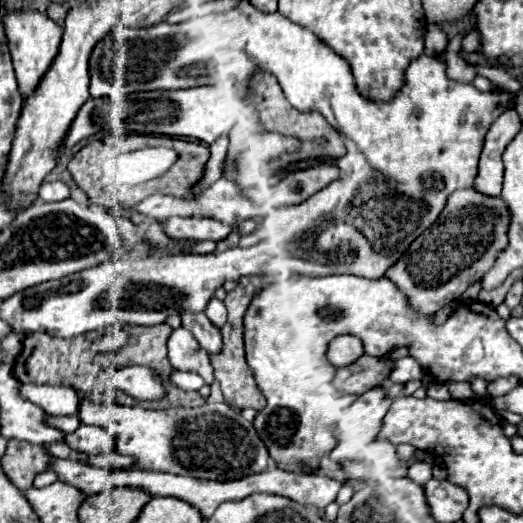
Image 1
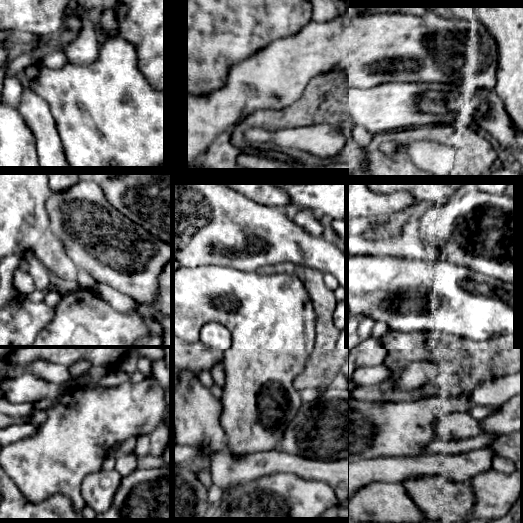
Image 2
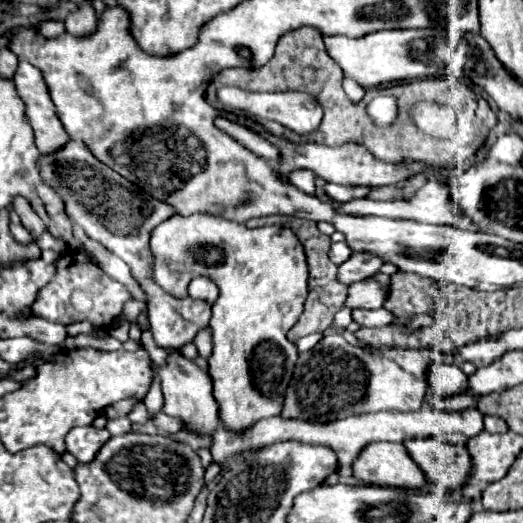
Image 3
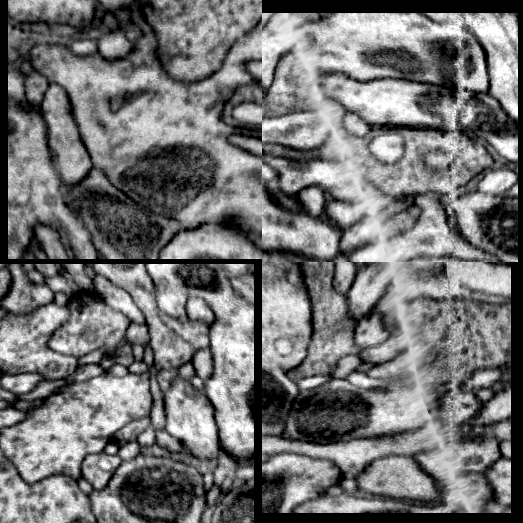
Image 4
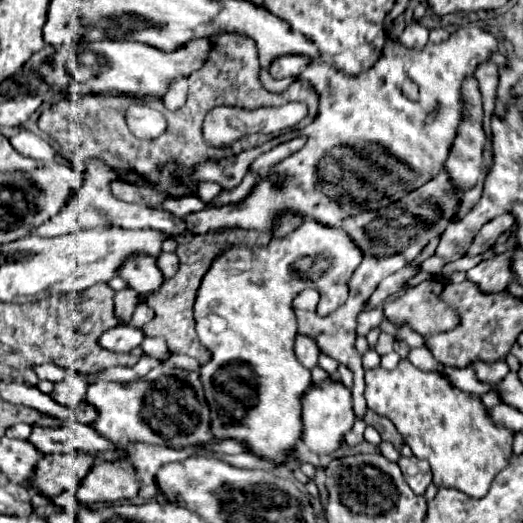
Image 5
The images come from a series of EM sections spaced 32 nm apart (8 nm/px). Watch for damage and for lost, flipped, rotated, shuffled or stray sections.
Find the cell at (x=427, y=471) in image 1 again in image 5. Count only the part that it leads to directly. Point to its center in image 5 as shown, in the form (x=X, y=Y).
(x=388, y=451)

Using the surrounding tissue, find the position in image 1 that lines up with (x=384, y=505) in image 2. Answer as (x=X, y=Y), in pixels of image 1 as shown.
(x=161, y=521)

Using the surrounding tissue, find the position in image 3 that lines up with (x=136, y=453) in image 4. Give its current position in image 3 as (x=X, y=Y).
(x=127, y=430)

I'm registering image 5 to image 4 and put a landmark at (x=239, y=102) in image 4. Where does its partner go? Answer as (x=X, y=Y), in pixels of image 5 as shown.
(x=302, y=101)

